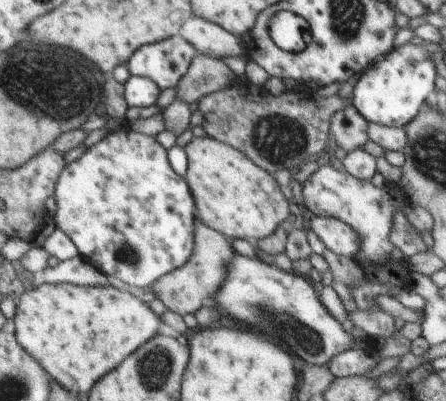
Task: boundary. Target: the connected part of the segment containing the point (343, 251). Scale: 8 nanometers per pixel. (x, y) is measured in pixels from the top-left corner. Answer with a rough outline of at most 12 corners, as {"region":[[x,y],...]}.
{"region":[[314,216],[314,234],[338,256],[355,256],[360,238],[337,218]]}

